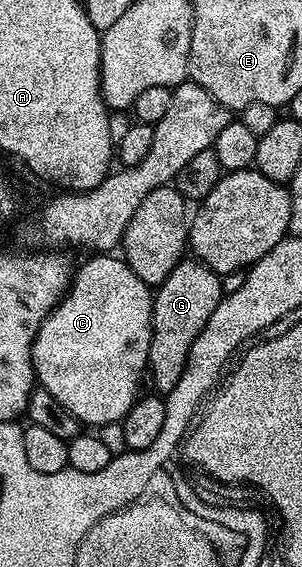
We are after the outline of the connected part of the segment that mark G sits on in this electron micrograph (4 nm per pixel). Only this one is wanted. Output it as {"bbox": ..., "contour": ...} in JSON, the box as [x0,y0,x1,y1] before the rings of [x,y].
{"bbox":[147,256,223,396],"contour":[[[189,256],[178,264],[163,280],[161,286],[156,287],[153,295],[153,335],[151,336],[151,348],[149,349],[149,365],[147,372],[153,377],[153,390],[158,395],[164,396],[179,384],[179,376],[183,376],[185,365],[191,352],[191,344],[195,344],[195,336],[207,328],[207,320],[211,320],[211,312],[219,308],[223,295],[221,293],[221,275],[215,273],[207,264],[198,262],[196,258]]]}

